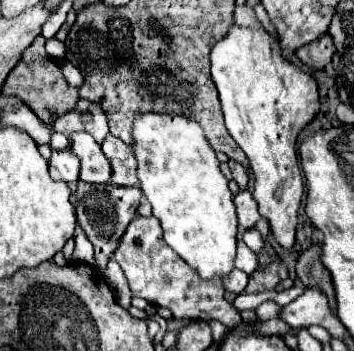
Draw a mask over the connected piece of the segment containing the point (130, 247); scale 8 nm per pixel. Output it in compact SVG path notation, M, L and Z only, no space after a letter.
M135 216L119 244L119 250L113 254L119 266L125 272L131 294L145 298L153 306L165 306L173 312L175 318L191 318L191 320L219 320L227 328L235 328L241 322L239 312L223 298L223 284L219 278L201 280L199 274L183 262L179 254L175 254L165 242L159 220L149 216Z

